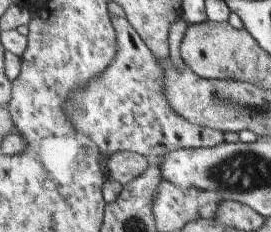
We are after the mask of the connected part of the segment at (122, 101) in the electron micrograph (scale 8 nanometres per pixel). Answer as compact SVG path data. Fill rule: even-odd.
M109 17L109 20L116 38L112 63L98 77L90 79L84 89L70 93L62 105L82 144L88 143L104 155L114 154L114 151L134 151L154 160L168 151L216 147L224 142L221 131L192 125L170 109L162 93L164 73L157 57L144 45L125 17Z

